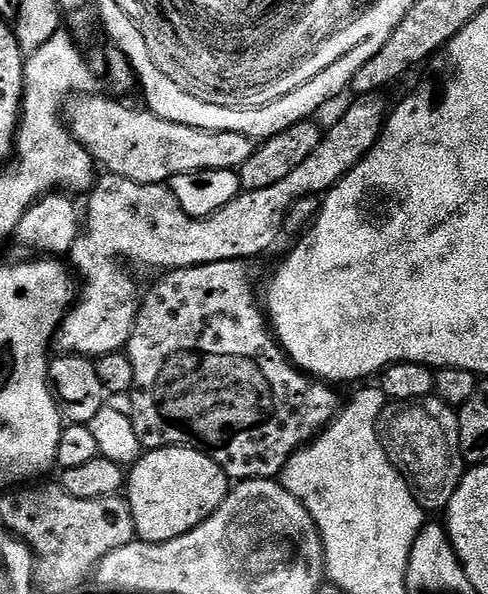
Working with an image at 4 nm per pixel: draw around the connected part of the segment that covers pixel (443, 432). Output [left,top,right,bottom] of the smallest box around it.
[380,395,466,510]

